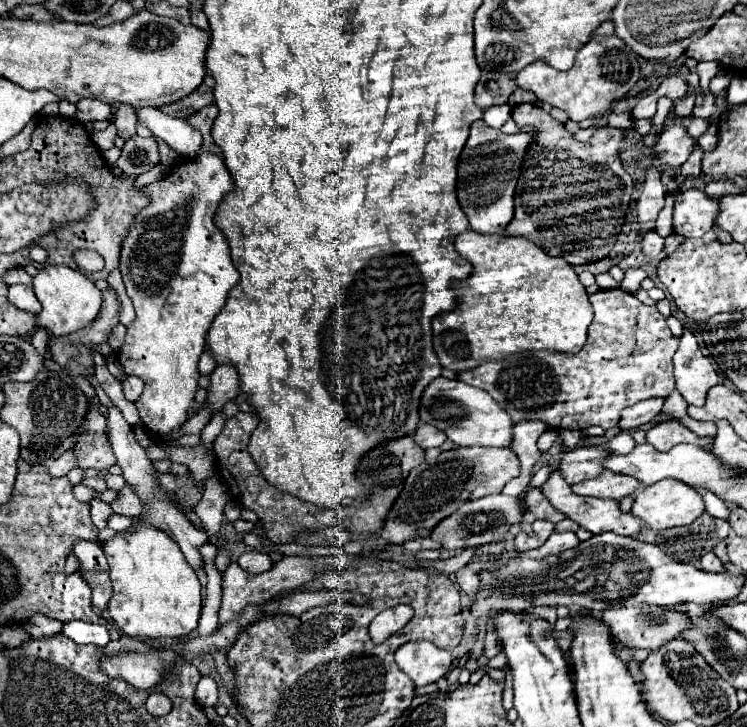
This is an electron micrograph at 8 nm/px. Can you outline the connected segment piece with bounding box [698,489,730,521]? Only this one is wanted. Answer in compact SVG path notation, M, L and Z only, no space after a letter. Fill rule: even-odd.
M698 489L698 493L700 493L700 495L704 495L706 511L708 511L712 517L718 517L718 519L724 519L724 521L728 521L728 519L730 519L730 509L728 509L728 505L726 505L726 503L722 503L718 497L710 495L708 491Z

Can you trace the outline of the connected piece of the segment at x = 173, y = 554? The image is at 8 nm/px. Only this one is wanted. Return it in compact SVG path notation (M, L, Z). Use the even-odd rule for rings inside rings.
M138 519L134 525L136 531L124 537L116 535L104 545L114 587L106 607L108 615L128 637L186 637L198 627L202 609L200 581L180 547L166 533L140 527Z

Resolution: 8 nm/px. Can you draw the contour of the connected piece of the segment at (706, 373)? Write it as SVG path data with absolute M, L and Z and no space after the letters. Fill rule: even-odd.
M688 329L680 337L680 347L674 355L674 375L678 393L690 405L698 407L706 403L708 389L722 383L720 375L714 371L708 357L702 355L694 333L690 333Z

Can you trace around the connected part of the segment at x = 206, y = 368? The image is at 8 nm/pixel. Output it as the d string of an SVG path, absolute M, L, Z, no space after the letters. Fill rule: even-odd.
M206 349L206 351L202 353L202 357L200 357L200 363L198 363L198 371L200 371L200 375L210 375L210 373L214 371L214 367L216 367L216 363L214 363L214 359L212 359L210 351Z

